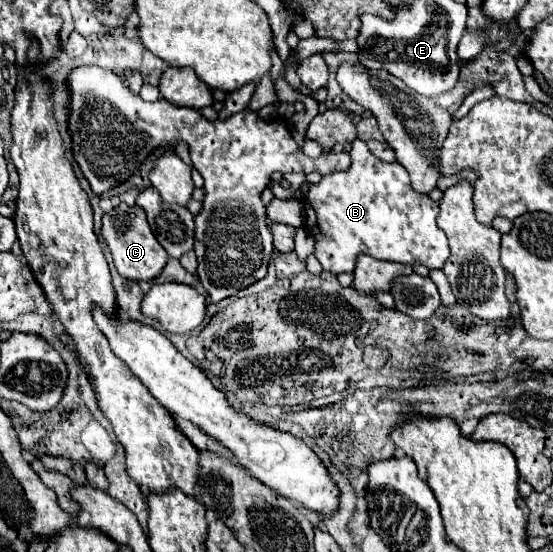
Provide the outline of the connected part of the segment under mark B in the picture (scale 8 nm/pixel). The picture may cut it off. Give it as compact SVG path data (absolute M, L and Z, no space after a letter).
M366 142L354 144L350 150L352 164L344 172L336 172L334 176L322 176L318 184L312 184L304 204L306 204L306 224L314 220L320 232L312 232L316 238L314 256L320 260L322 268L332 274L352 272L358 254L370 254L380 260L392 260L402 264L424 264L426 268L442 268L450 256L446 234L436 224L436 202L428 198L428 194L418 194L410 186L408 172L398 162L384 162L370 154Z

